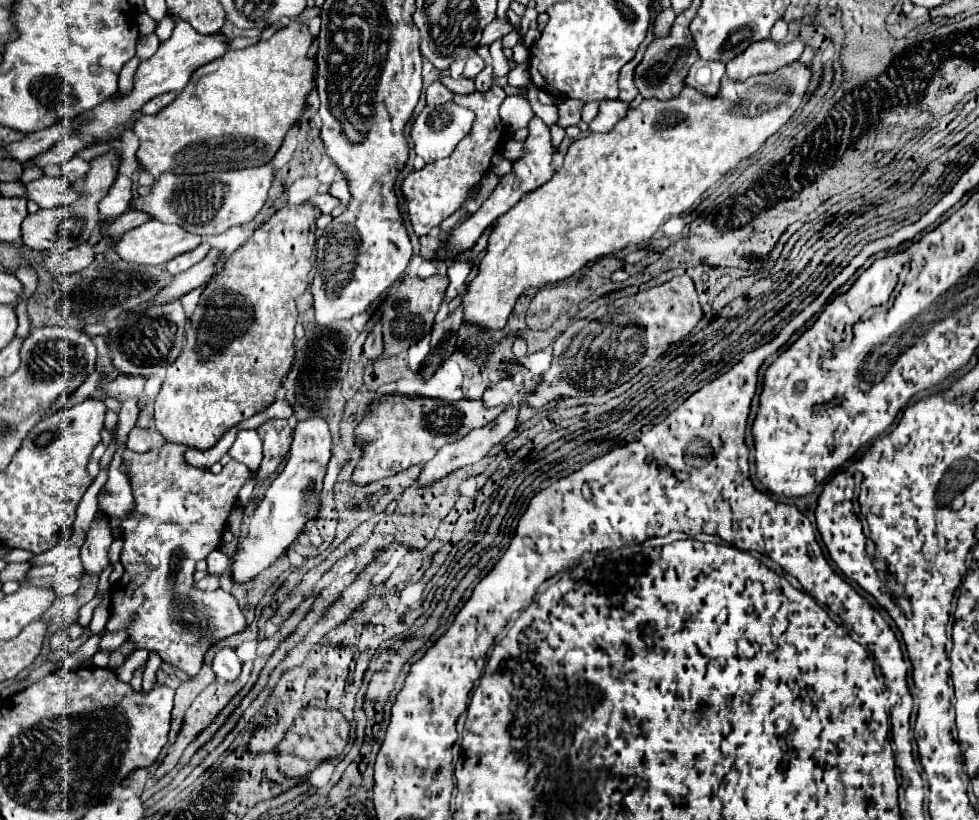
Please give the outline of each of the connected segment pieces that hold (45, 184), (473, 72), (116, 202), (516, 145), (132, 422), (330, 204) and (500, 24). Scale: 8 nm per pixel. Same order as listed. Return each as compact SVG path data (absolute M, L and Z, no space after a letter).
M42 176L34 182L24 184L26 198L36 202L40 208L56 208L56 206L70 206L76 200L76 194L70 188L70 182L64 176L52 178Z
M470 54L462 76L464 76L464 78L476 78L482 70L484 70L484 60L482 60L478 54Z
M118 174L112 190L100 202L100 216L102 218L118 218L120 214L128 212L132 202L132 180L124 174Z
M508 140L502 148L502 154L508 158L508 160L518 160L522 156L522 142L516 142L516 140Z
M130 398L128 402L122 404L122 412L120 412L120 422L118 422L118 430L116 430L116 452L126 444L128 432L136 426L138 420L138 406L136 406L138 398Z
M316 194L314 198L310 198L310 202L312 202L314 206L318 206L324 214L330 214L336 206L342 204L342 202L340 202L338 198L334 198L332 194Z
M494 20L494 22L490 22L486 28L484 28L484 32L482 32L482 40L480 40L480 44L478 46L488 46L488 44L492 44L496 38L500 38L500 36L506 36L508 32L512 32L514 28L512 28L512 24L510 22L506 22L506 20Z

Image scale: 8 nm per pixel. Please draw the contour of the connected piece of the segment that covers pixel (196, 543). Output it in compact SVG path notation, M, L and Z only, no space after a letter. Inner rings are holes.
M270 418L258 426L256 432L264 444L264 458L256 474L240 462L228 462L220 474L190 466L186 464L186 448L182 444L168 444L148 454L138 454L128 448L122 452L134 494L134 510L128 512L120 524L124 540L120 562L126 572L112 590L106 630L116 632L126 628L138 648L156 650L164 662L192 676L200 672L204 652L216 640L246 628L246 618L236 598L230 592L226 592L226 598L204 598L204 592L192 588L192 574L196 562L220 546L240 488L248 480L254 484L268 480L276 474L278 466L286 462L292 444L292 430L286 420ZM150 552L158 556L158 565L148 568L146 556Z

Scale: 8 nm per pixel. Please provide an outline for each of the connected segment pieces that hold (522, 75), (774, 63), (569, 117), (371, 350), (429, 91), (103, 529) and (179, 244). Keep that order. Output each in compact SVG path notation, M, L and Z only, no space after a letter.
M528 62L516 64L516 66L512 68L512 72L508 74L508 82L514 84L514 86L526 86L526 84L528 84L526 78L530 78L530 66L528 66Z
M772 40L752 42L744 50L726 64L726 78L734 82L744 82L750 76L774 72L786 64L792 64L800 58L804 50L804 42L794 40L790 44L774 44Z
M564 100L558 106L558 126L566 128L566 126L576 126L580 122L580 110L584 108L584 102L572 102L572 100Z
M378 322L364 342L364 356L370 360L376 360L380 358L380 354L382 354L382 324Z
M434 82L426 88L426 104L444 104L444 102L450 102L452 100L452 92L448 88L444 88L440 82Z
M96 520L90 524L86 542L82 544L82 550L80 550L84 572L100 576L108 568L108 564L110 564L108 548L110 548L112 540L114 540L114 534L112 534L110 526L98 524Z
M150 220L136 230L128 230L114 244L114 252L136 264L164 264L178 254L184 254L196 248L202 242L202 236L190 234L176 224L164 224Z

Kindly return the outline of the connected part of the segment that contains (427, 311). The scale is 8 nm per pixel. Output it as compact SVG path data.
M404 276L398 286L386 296L384 300L384 354L382 358L396 356L400 352L406 352L414 342L418 342L422 336L432 332L434 316L444 300L444 290L448 288L446 276L430 276L430 278L410 278Z

